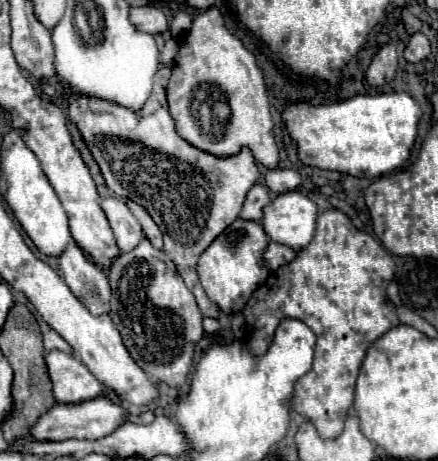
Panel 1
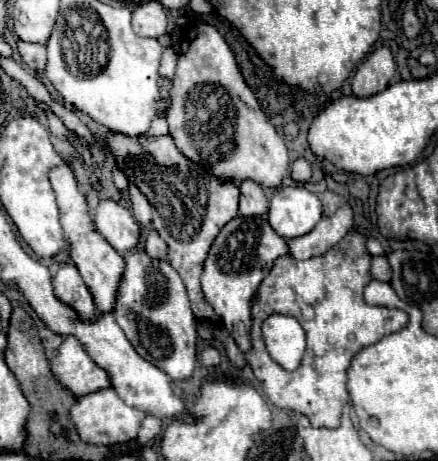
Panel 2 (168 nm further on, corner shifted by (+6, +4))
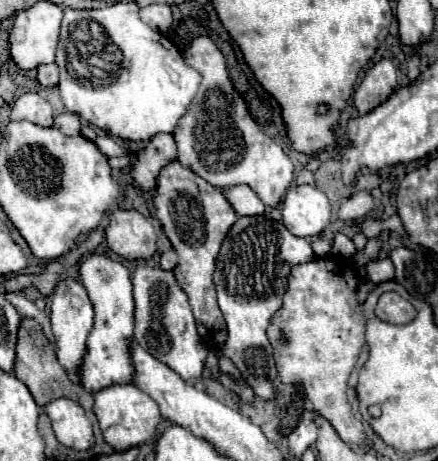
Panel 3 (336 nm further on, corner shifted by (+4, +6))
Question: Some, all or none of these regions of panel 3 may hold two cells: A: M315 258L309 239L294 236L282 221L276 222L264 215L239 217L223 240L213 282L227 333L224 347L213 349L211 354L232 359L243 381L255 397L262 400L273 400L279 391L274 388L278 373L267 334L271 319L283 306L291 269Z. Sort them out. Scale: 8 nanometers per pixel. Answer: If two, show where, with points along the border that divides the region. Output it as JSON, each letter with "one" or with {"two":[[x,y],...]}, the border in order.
{"A":"one"}

